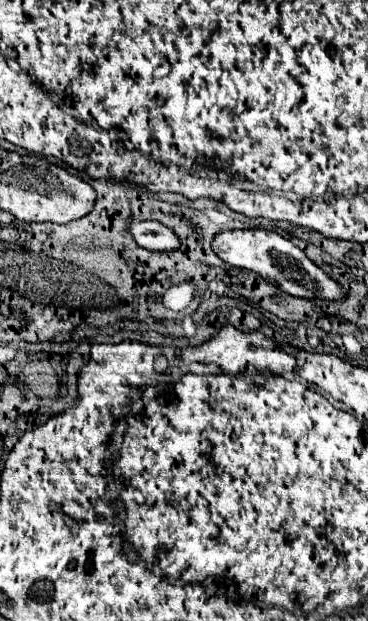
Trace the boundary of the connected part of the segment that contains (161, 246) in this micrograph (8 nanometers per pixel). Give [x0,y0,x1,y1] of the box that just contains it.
[132,220,180,252]

